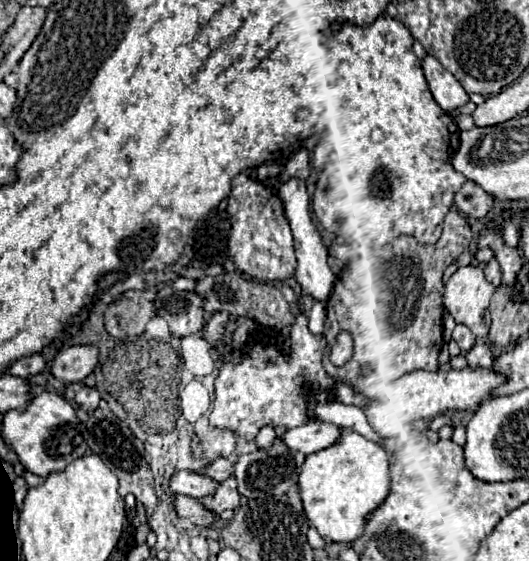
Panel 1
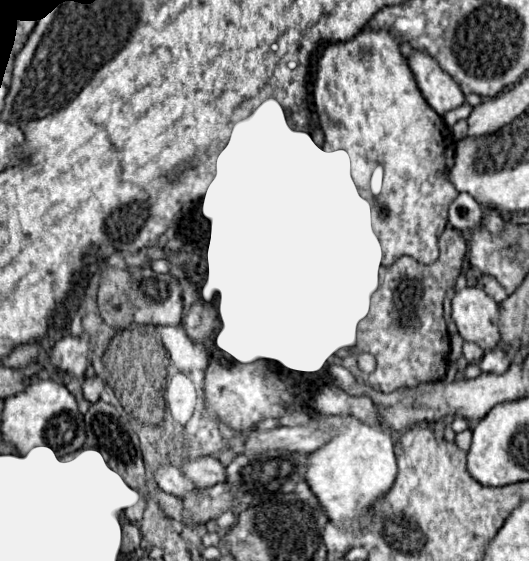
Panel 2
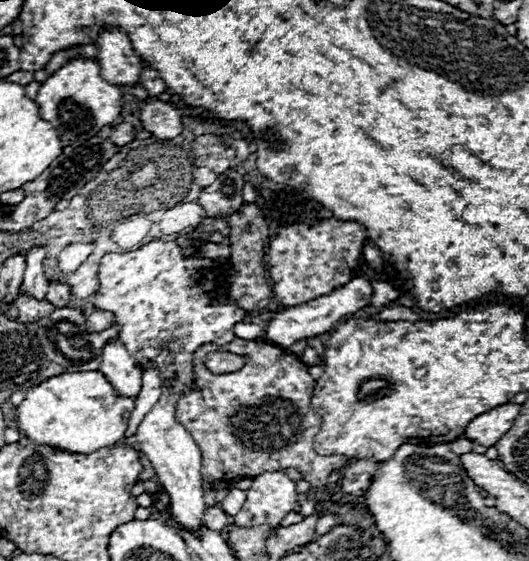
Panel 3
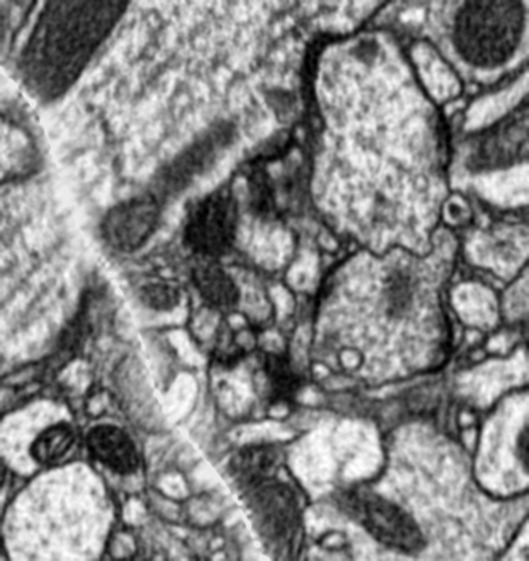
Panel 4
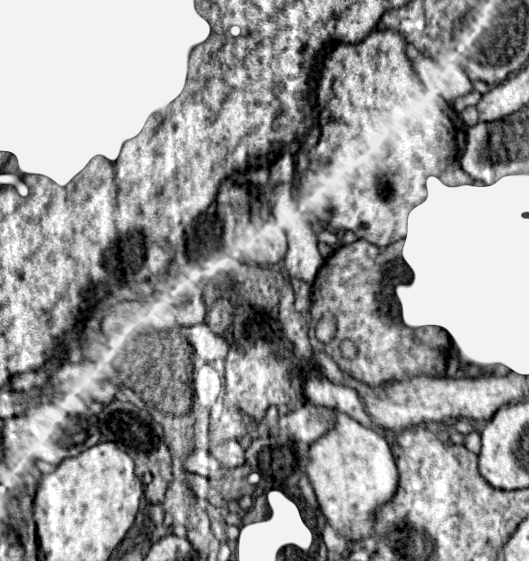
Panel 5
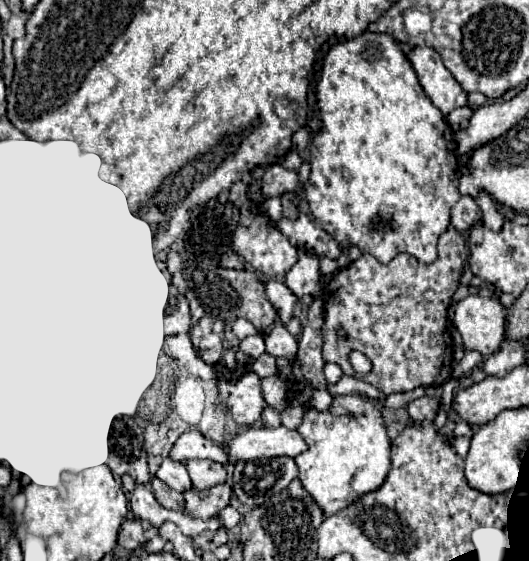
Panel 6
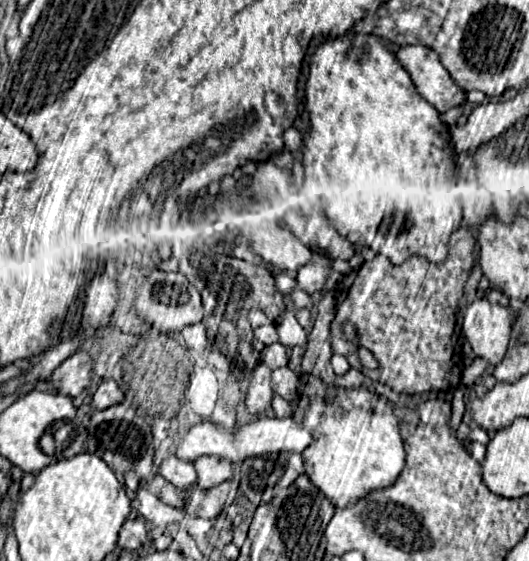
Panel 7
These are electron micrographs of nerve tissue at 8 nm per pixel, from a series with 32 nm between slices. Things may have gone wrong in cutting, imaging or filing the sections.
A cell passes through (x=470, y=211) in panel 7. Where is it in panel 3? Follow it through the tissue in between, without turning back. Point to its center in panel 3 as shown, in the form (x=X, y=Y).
(x=357, y=478)

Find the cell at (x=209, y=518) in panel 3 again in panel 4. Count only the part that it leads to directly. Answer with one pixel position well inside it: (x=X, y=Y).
(x=498, y=343)

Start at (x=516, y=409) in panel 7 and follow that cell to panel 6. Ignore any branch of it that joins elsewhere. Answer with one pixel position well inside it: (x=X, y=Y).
(x=521, y=388)

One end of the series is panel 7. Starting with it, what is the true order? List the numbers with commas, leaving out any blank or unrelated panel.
7, 6, 4, 2, 5, 1, 3

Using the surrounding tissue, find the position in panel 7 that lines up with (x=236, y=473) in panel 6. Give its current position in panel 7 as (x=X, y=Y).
(x=245, y=468)

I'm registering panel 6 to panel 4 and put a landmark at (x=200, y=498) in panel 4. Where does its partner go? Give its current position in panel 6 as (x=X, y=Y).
(x=203, y=491)

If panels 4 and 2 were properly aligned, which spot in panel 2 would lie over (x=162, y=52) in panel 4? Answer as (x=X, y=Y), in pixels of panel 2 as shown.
(x=171, y=83)

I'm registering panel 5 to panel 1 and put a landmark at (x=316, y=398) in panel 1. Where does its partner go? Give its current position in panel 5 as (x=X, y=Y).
(x=307, y=375)

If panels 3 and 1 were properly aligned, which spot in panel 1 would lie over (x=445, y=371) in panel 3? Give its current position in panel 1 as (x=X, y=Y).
(x=381, y=110)

